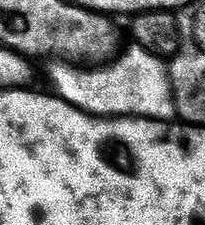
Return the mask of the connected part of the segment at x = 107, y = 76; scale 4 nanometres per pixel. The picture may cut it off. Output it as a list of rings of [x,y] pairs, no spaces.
[[[132,47],[133,49],[127,49],[119,58],[116,59],[112,65],[103,65],[100,69],[78,69],[78,64],[67,63],[71,65],[55,65],[51,69],[51,81],[55,84],[54,92],[58,96],[62,97],[64,101],[67,101],[70,105],[76,105],[78,109],[83,109],[87,113],[92,113],[94,117],[151,117],[155,121],[169,121],[176,116],[175,94],[171,87],[171,75],[168,66],[165,64],[162,56],[156,55],[150,48],[144,47]]]

